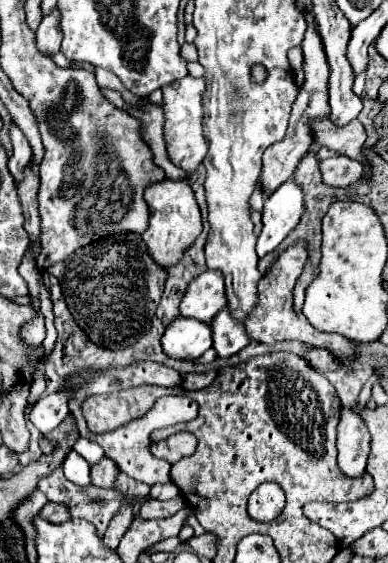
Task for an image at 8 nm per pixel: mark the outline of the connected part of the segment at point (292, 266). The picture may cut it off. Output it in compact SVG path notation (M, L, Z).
M296 241L294 245L286 247L284 251L280 251L278 259L274 261L274 265L270 267L270 271L258 281L258 303L254 305L254 309L250 311L250 315L246 317L244 325L246 331L250 335L250 339L264 343L266 345L273 345L280 341L300 341L300 343L314 345L314 347L322 347L332 351L338 359L346 359L346 365L352 365L352 353L354 353L354 343L348 341L342 335L334 335L334 333L320 333L316 331L308 319L302 313L294 311L294 299L292 299L292 291L296 285L296 279L300 277L304 263L308 259L308 243L306 241Z

